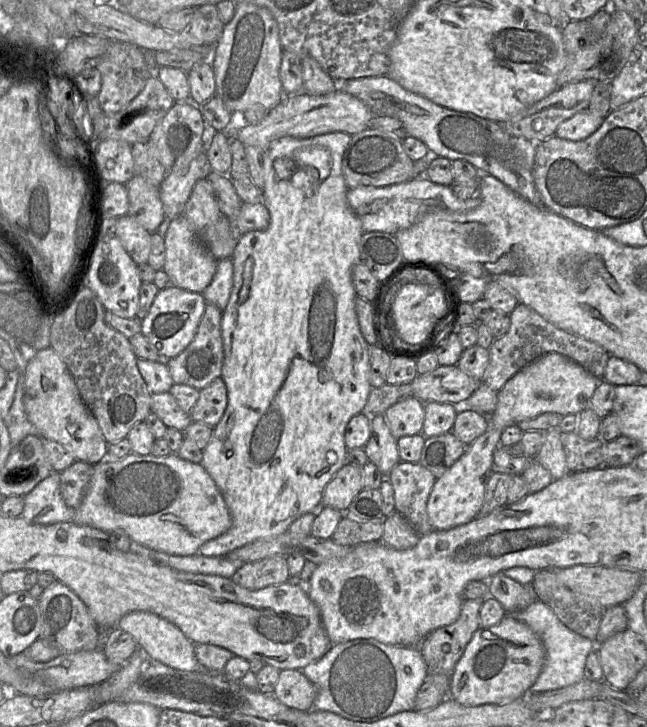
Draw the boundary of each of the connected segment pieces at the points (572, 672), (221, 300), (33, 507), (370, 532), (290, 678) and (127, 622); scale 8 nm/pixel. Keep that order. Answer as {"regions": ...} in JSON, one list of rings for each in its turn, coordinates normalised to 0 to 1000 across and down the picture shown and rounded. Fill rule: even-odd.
{"regions":[[[[827,825],[818,835],[791,846],[801,854],[819,862],[835,878],[842,891],[842,911],[828,938],[819,946],[819,953],[841,953],[861,949],[901,935],[907,902],[921,893],[921,884],[892,872],[875,862],[852,836],[835,825]]],[[[357,355],[335,359],[326,389],[311,403],[318,417],[332,420],[342,429],[349,424],[360,395],[360,363]]],[[[80,651],[37,682],[32,711],[46,719],[76,722],[111,717],[114,702],[96,684],[93,651]]],[[[530,708],[512,743],[526,751],[547,752],[567,746],[589,744],[594,717],[556,718]]],[[[440,920],[431,924],[422,956],[447,974],[479,977],[484,974],[488,948],[465,922]]],[[[204,840],[192,846],[179,862],[209,878],[213,890],[224,898],[230,909],[244,909],[280,923],[321,923],[301,904],[300,884],[291,880],[274,861],[243,845],[229,840]]]]}

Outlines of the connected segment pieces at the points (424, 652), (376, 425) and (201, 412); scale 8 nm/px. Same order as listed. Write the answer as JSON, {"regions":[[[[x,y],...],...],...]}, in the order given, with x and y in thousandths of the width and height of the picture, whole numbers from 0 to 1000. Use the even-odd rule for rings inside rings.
{"regions":[[[[719,824],[709,850],[699,858],[665,871],[648,895],[660,916],[660,928],[691,927],[702,919],[742,861],[742,839],[748,824]]],[[[592,569],[573,571],[572,600],[561,616],[569,634],[577,635],[597,656],[618,634],[614,604]]],[[[342,519],[331,521],[309,536],[308,547],[294,567],[300,580],[331,589],[342,578],[351,560],[351,535]]]]}

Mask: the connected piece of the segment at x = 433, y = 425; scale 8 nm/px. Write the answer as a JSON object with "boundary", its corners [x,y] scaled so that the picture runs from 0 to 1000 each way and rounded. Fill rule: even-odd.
{"boundary":[[[658,553],[652,597],[666,601],[697,593],[709,560],[692,553]]]}

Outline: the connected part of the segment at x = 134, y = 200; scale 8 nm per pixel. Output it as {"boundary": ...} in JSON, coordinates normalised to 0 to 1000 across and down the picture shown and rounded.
{"boundary":[[[213,241],[193,254],[199,274],[198,296],[229,319],[241,319],[255,301],[246,257]]]}

